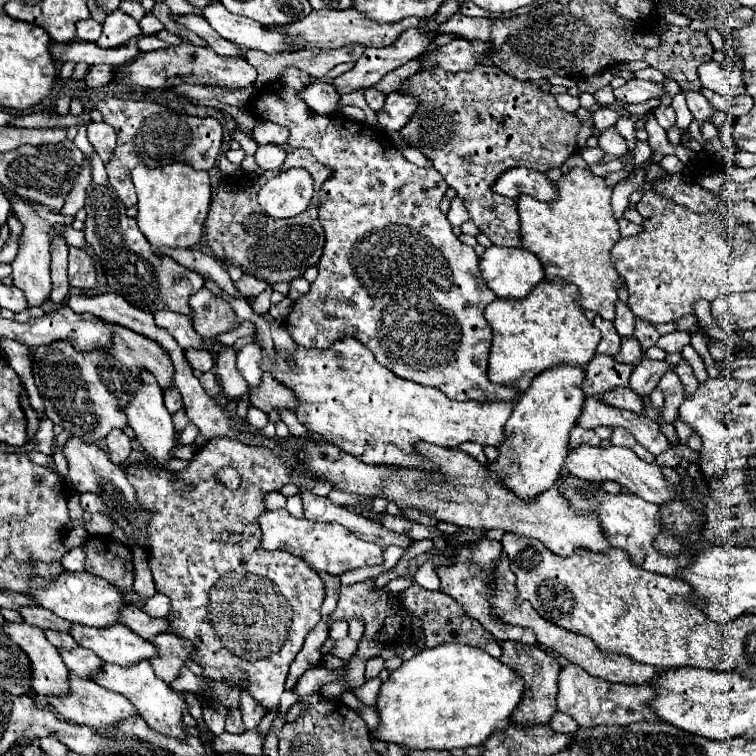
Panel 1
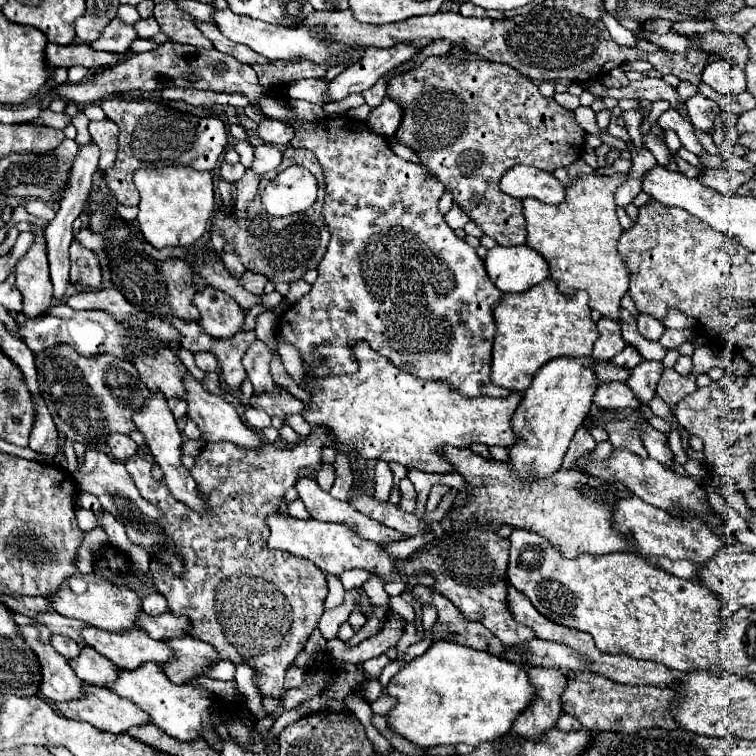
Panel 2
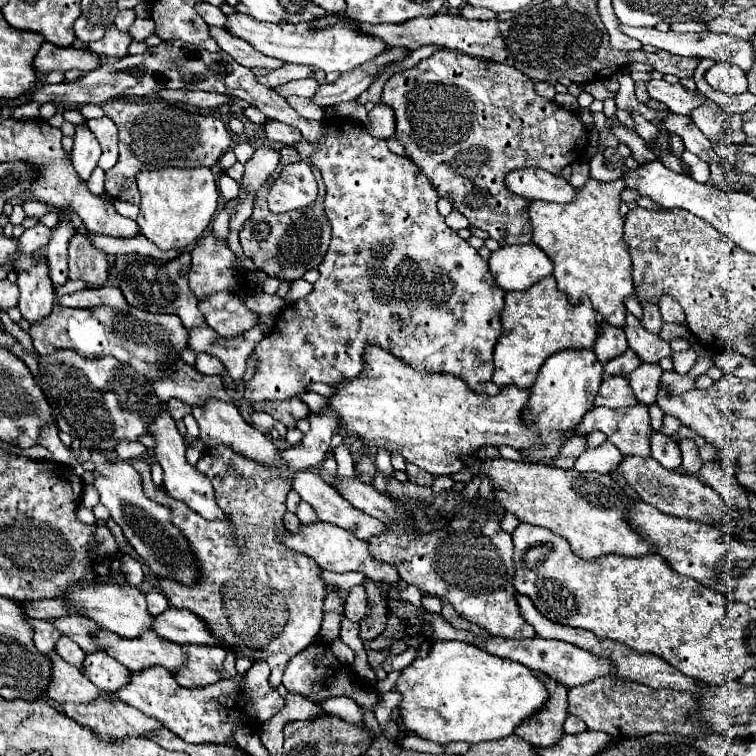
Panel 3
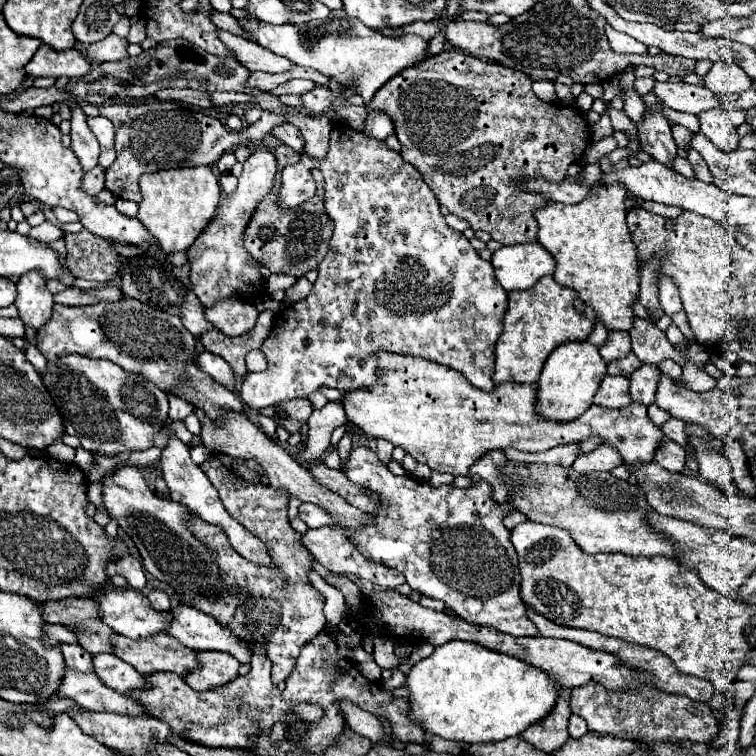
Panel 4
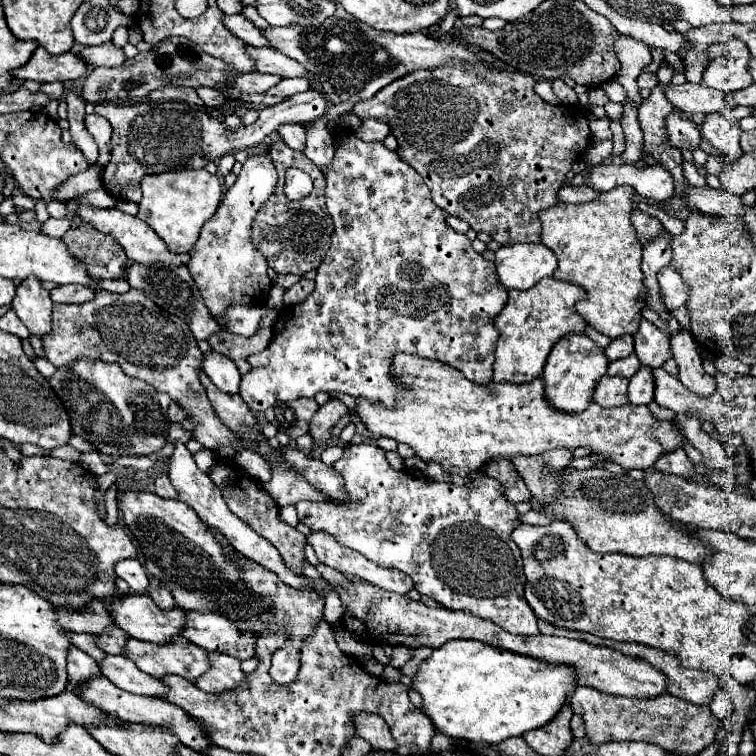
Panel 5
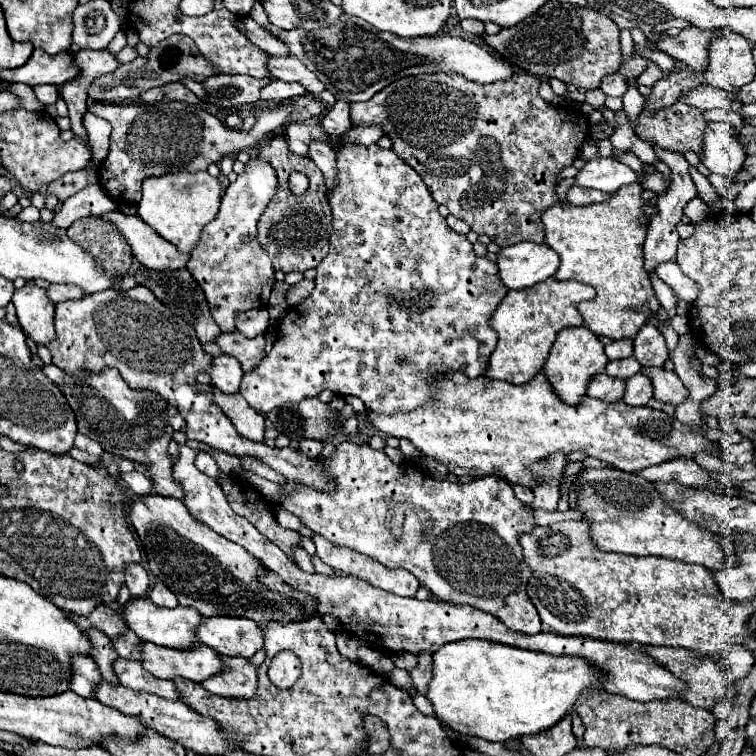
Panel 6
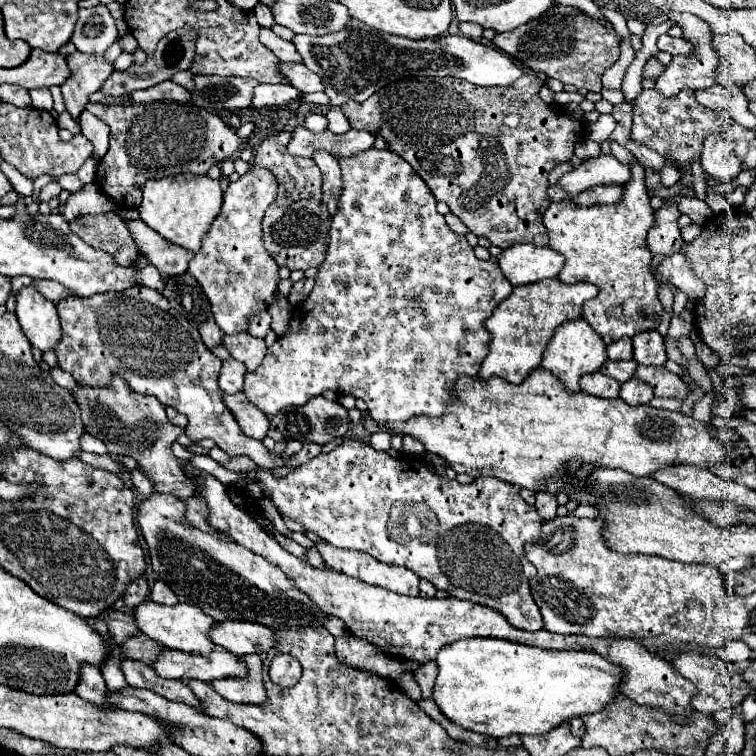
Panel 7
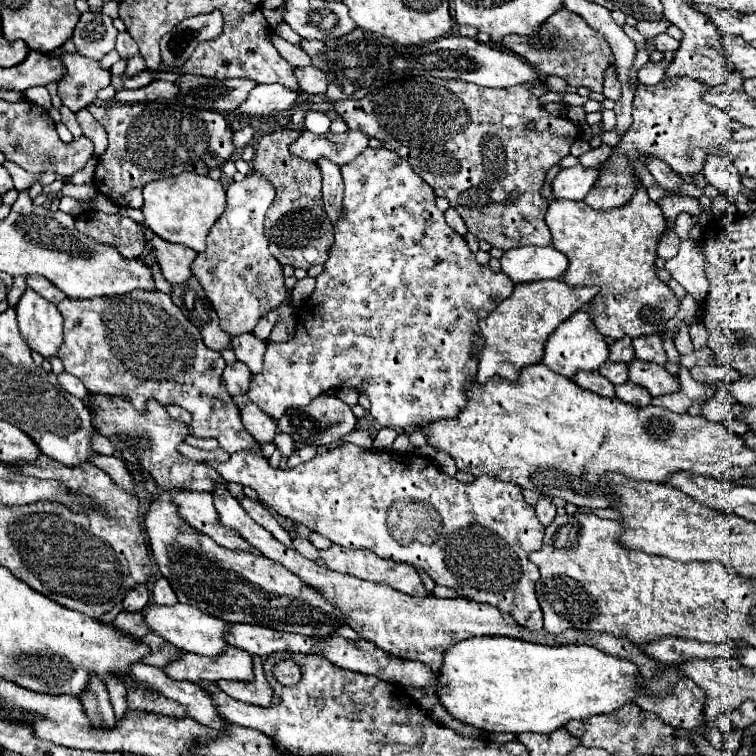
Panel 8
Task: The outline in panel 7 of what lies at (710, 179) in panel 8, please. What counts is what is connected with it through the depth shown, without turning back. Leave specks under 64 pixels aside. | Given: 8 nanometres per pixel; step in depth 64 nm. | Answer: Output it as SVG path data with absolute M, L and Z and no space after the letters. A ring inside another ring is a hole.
M708 136L704 140L702 150L702 168L712 180L720 180L722 184L728 184L736 180L740 174L740 160L734 152L734 142L724 136Z

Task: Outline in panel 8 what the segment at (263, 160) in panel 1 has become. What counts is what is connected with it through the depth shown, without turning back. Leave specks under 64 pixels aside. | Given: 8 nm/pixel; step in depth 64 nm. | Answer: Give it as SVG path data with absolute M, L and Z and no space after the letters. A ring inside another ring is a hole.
M248 174L242 182L232 182L226 190L226 196L226 212L212 226L206 238L208 246L196 256L192 270L214 306L220 318L220 326L230 336L238 336L252 332L258 320L264 318L270 310L290 302L292 292L284 288L282 264L270 254L262 226L264 214L276 196L274 186L268 180L258 178L258 174Z

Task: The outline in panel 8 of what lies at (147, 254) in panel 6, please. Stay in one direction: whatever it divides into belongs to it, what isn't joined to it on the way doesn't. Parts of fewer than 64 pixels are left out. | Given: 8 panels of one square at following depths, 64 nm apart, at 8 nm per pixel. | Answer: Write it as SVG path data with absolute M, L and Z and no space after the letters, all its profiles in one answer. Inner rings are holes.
M148 230L148 244L152 244L156 262L162 268L164 278L170 284L186 284L192 278L192 262L198 252L192 248L184 248L180 244L172 244L156 236L152 230Z

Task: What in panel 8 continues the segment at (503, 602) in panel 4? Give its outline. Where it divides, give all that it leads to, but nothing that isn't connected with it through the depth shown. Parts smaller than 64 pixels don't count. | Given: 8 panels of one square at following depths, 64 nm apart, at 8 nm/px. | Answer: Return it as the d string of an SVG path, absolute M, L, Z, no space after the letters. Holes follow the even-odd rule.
M340 444L314 456L310 462L286 470L272 468L268 460L254 450L234 452L224 464L208 464L216 468L226 482L238 482L254 488L274 510L296 520L298 524L310 526L334 544L348 548L372 548L382 558L408 562L418 566L418 570L424 568L436 584L450 586L468 600L492 604L530 630L542 628L542 608L534 590L540 570L528 560L528 554L542 548L544 526L538 522L534 508L524 500L522 488L514 482L502 482L500 478L486 474L470 484L462 484L422 456L398 456L390 450L364 450L354 444Z

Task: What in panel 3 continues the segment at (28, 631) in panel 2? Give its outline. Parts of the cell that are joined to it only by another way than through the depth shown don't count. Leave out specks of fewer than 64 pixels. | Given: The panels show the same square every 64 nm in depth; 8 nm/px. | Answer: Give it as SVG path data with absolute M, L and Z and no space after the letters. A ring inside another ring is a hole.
M56 652L50 654L54 666L52 666L52 686L48 686L48 698L56 704L90 704L94 702L102 690L90 682L78 668L64 662Z

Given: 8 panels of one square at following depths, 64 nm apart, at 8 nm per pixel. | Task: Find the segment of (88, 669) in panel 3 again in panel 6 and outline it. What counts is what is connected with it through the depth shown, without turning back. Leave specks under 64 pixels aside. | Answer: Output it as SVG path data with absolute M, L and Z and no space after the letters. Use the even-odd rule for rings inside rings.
M118 658L114 662L114 672L122 686L128 686L130 690L144 690L168 700L180 700L182 694L178 692L176 684L172 680L160 680L154 678L138 660L126 660Z

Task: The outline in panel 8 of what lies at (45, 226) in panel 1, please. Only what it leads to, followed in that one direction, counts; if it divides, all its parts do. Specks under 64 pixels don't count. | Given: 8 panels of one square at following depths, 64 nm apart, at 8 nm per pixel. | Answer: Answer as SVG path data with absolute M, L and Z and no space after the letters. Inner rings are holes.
M26 290L16 304L16 314L20 334L30 350L44 358L58 356L58 350L64 344L62 316L58 314L58 308L36 292Z

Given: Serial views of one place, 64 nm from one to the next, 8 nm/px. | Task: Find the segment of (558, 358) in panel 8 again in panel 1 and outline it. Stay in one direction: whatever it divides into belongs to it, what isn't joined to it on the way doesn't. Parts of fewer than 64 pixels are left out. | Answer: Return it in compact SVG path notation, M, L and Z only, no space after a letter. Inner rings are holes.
M552 366L540 372L516 402L514 412L506 422L506 440L498 448L500 458L496 464L490 464L490 468L520 498L532 500L540 492L548 490L548 486L552 486L560 476L568 456L570 430L578 424L578 416L584 410L584 380L586 366Z

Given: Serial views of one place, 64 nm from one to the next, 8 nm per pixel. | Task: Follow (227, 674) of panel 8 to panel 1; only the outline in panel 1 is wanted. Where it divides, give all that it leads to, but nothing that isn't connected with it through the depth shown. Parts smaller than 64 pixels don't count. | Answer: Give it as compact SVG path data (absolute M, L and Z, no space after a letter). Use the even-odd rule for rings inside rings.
M74 624L72 628L74 640L94 650L96 656L100 656L104 662L112 662L118 666L134 666L142 660L150 660L160 656L158 648L126 628L124 624L112 626L112 630L98 630L94 626Z

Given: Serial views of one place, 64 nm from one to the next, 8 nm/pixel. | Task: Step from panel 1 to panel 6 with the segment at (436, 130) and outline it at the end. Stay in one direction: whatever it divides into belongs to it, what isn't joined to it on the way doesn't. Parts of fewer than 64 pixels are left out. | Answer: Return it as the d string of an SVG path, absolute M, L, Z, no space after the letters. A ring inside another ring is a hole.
M422 74L422 76L396 80L390 86L386 86L384 90L380 90L378 94L374 94L370 100L350 104L350 120L352 120L352 126L380 126L384 130L384 134L392 140L392 150L422 176L424 184L432 192L432 198L438 204L444 204L452 216L464 220L470 226L470 230L474 230L476 234L490 236L492 242L496 242L500 248L508 248L518 242L544 244L546 242L544 240L544 224L542 224L540 216L546 208L550 208L552 204L558 202L554 196L554 188L558 184L556 174L564 166L570 166L574 162L582 142L588 140L588 120L582 112L578 114L576 110L570 110L570 108L552 108L538 96L538 88L540 88L540 78L532 76L532 74L516 74L508 82L496 82L496 84L488 84L488 86L470 82L460 74Z

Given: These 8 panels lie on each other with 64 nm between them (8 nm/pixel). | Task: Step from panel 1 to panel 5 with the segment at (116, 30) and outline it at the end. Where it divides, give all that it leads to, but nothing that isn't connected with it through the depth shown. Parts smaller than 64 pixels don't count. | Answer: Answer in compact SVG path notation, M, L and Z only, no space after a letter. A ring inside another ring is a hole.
M106 42L104 46L90 46L90 48L82 48L80 58L84 60L84 64L94 70L98 66L106 66L106 68L114 68L114 66L122 66L126 56L120 48L116 48L112 42Z

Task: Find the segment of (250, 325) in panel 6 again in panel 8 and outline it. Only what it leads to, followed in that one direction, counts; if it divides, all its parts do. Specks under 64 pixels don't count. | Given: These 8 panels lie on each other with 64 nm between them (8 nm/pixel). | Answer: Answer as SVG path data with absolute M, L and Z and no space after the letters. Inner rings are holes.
M272 310L272 312L268 314L268 318L262 318L262 320L258 322L258 326L256 326L254 334L256 334L258 338L266 340L266 338L270 336L270 332L272 332L272 328L276 326L276 322L278 322L278 320L280 320L280 314L278 314L276 310Z

